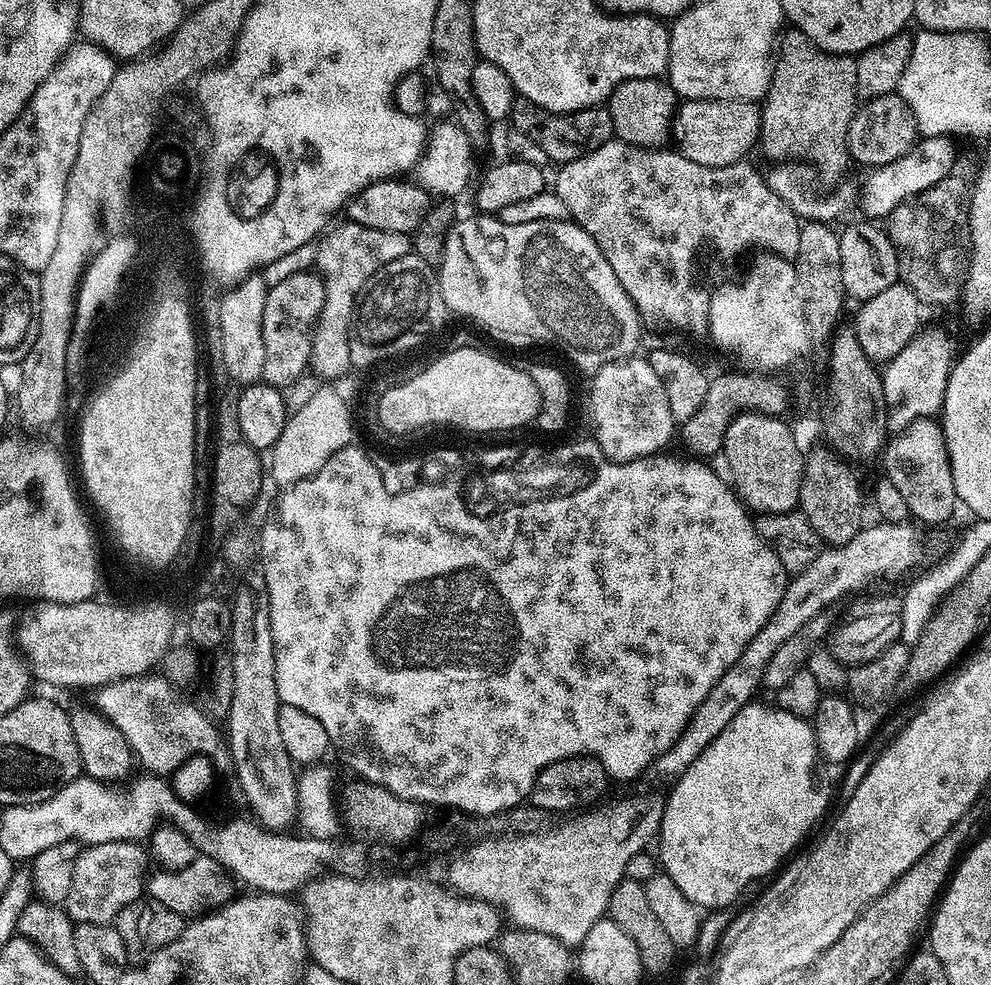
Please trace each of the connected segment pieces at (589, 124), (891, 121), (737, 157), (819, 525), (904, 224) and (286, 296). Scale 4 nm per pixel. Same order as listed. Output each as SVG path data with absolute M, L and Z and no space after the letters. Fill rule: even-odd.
M517 98L512 104L510 124L515 131L526 134L530 142L538 142L538 146L542 146L542 151L548 155L549 161L556 166L574 162L598 150L598 146L606 146L606 142L614 138L614 122L610 118L607 106L597 106L577 112L551 112L534 102Z
M896 92L865 99L857 107L848 127L848 154L853 161L865 164L865 169L895 164L911 150L918 139L914 114Z
M684 100L674 118L678 150L698 166L739 164L760 139L761 109L751 100Z
M822 446L811 453L807 453L804 461L804 477L800 487L799 511L814 526L825 545L835 546L850 542L854 534L858 534L862 527L860 521L860 507L864 500L860 497L860 484L851 472L849 461L841 458L831 447Z
M953 174L942 178L942 182L934 182L934 186L930 186L926 190L922 190L917 196L911 196L910 199L904 201L898 214L893 215L887 221L886 231L892 240L892 245L896 247L896 257L898 258L898 266L900 267L900 280L906 286L910 286L910 290L914 290L914 294L918 294L921 305L928 304L952 304L961 299L964 291L964 277L968 275L968 257L970 255L970 230L968 229L968 202L970 199L969 181L964 181L959 174Z
M315 271L292 272L284 276L275 285L269 287L266 294L266 307L262 310L262 346L266 346L266 362L262 362L262 380L271 388L288 390L291 384L300 380L300 375L310 368L312 358L312 331L316 329L316 320L324 305L324 282Z

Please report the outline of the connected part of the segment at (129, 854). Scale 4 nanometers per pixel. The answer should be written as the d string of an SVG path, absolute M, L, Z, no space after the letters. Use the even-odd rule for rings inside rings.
M119 840L81 847L74 862L74 878L70 878L70 894L63 907L76 924L113 923L122 906L130 906L130 902L145 895L149 872L150 856L143 843Z

